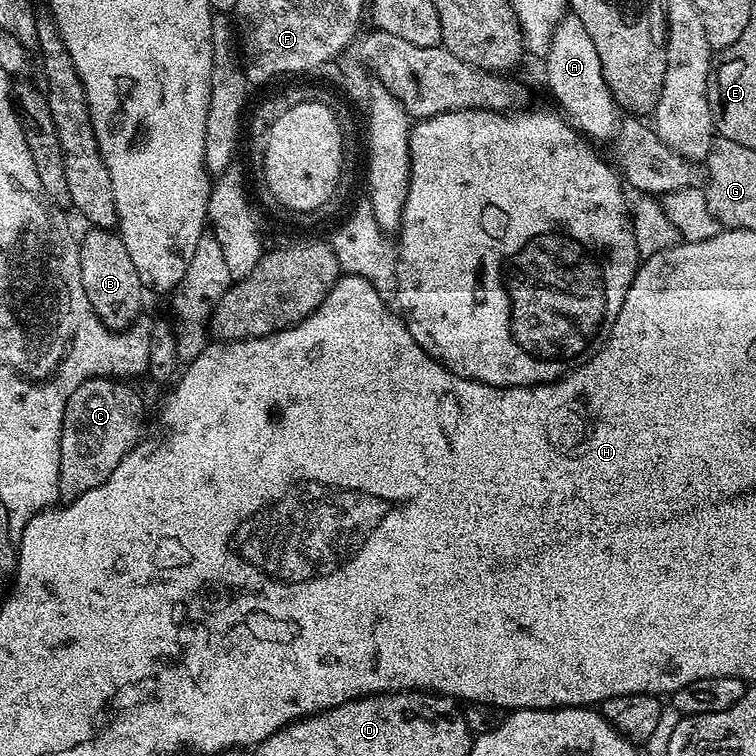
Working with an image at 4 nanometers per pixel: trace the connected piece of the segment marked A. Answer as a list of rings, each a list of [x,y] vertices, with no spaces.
[[[565,14],[558,22],[550,38],[548,52],[542,57],[544,76],[548,79],[548,88],[554,99],[560,103],[559,111],[581,133],[605,141],[611,141],[618,127],[618,105],[612,97],[612,91],[606,86],[602,74],[602,62],[598,62],[598,50],[582,26],[582,18]]]

